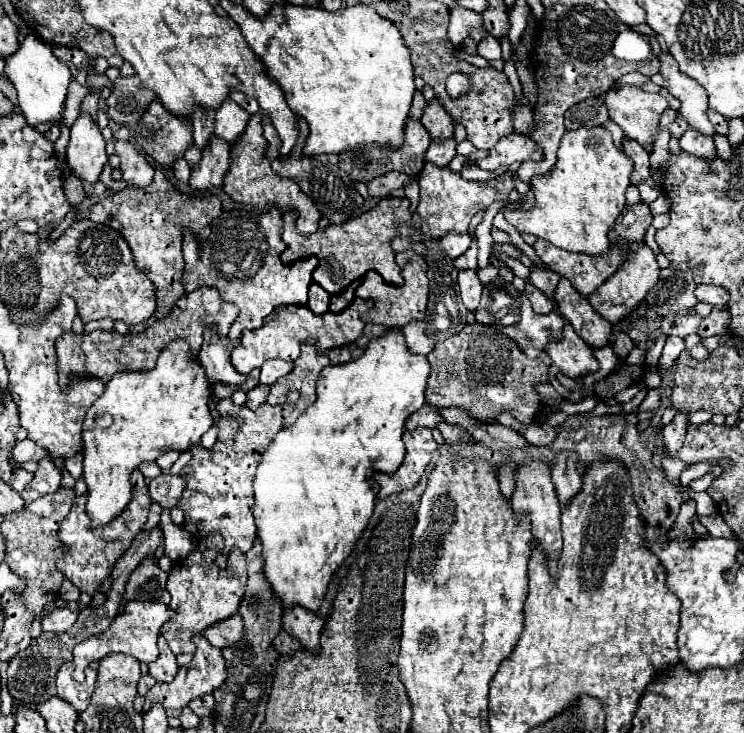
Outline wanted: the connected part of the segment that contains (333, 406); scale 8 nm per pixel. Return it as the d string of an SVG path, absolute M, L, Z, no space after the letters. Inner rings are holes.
M390 328L380 338L370 340L360 358L348 364L326 366L316 382L316 402L292 426L282 428L264 452L254 478L254 518L258 538L262 540L264 574L282 600L282 608L298 604L312 612L320 608L334 572L348 558L372 516L380 490L372 474L392 474L402 464L404 422L424 404L428 374L428 358L412 354L400 328Z

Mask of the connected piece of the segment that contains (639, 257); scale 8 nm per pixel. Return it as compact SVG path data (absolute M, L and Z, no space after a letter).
M628 242L628 248L630 248L630 254L624 260L624 266L620 266L620 270L616 270L616 274L612 274L612 278L608 278L602 286L598 286L588 296L594 310L612 324L622 320L626 314L630 314L646 298L648 290L652 286L656 286L656 282L658 282L660 268L658 268L654 252L644 242L636 242L636 246L632 246L632 242Z

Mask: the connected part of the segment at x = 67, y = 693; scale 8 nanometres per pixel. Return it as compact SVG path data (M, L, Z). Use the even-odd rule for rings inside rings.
M64 662L64 666L60 666L58 678L56 678L58 696L62 700L70 702L78 712L82 712L88 706L88 702L90 702L90 696L92 696L92 690L94 690L94 682L97 680L97 671L87 668L85 670L86 679L82 684L72 678L72 672L74 672L72 662Z

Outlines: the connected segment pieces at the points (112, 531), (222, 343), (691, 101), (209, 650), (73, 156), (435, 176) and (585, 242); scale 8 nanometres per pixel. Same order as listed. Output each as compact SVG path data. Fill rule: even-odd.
M134 470L130 474L130 480L132 480L132 502L108 526L96 526L96 530L88 530L86 494L82 494L74 500L72 510L68 512L68 516L60 524L58 538L62 542L62 556L56 560L56 566L58 566L60 572L64 572L64 576L70 582L74 582L86 594L96 594L98 592L102 578L110 576L116 560L130 548L134 536L138 534L138 530L142 530L142 524L146 522L148 506L152 502L150 494L148 494L148 486L146 486L140 470Z
M212 328L204 330L204 342L200 350L200 364L206 370L206 376L212 384L226 382L226 384L240 384L246 380L244 374L236 372L230 364L230 348L234 348L238 342L232 342L228 338L218 338L218 334Z
M660 52L660 74L664 78L664 88L682 102L680 114L688 120L688 124L698 128L702 134L712 136L714 126L706 116L708 110L706 90L696 80L682 74L676 60L668 52Z
M196 634L194 638L194 644L196 644L196 652L194 652L194 658L190 664L186 666L180 666L178 668L178 674L176 678L170 682L170 684L154 684L150 688L150 702L160 702L166 710L168 716L180 716L182 708L192 700L192 698L200 698L204 694L210 694L214 688L218 688L224 680L226 680L226 666L224 666L224 658L222 658L222 652L214 646L210 646L210 642Z
M80 112L70 130L70 142L66 150L66 162L78 178L96 182L102 166L108 162L104 150L104 138L98 124L90 114Z
M426 162L422 174L418 176L420 186L420 204L412 216L412 238L442 238L448 230L466 232L470 218L486 208L484 206L484 184L482 182L468 182L458 172L452 172L448 166L440 168L432 162Z
M602 126L566 132L558 146L558 162L552 172L530 180L536 202L530 210L504 210L504 216L520 232L534 234L568 252L604 254L610 246L608 230L624 210L624 192L630 186L632 160L614 146L612 134Z

